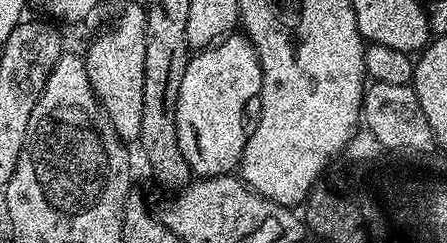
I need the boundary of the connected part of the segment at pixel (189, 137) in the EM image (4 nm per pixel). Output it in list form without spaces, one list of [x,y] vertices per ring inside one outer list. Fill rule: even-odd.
[[[227,35],[217,45],[211,45],[209,49],[195,52],[191,56],[188,67],[184,67],[184,80],[180,82],[180,99],[176,99],[176,139],[180,155],[184,155],[195,178],[230,175],[239,168],[248,136],[246,108],[250,100],[253,97],[255,100],[261,91],[262,68],[249,37]]]

